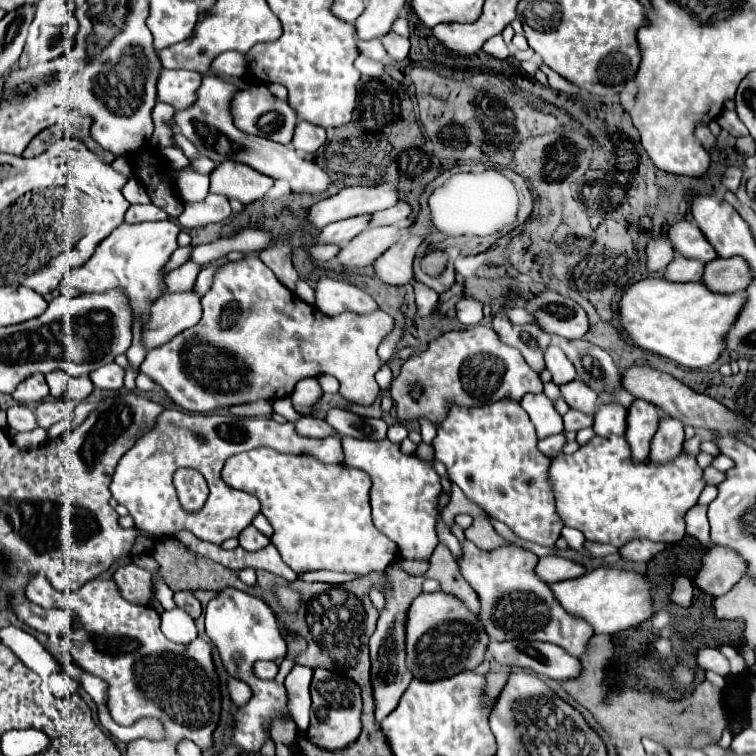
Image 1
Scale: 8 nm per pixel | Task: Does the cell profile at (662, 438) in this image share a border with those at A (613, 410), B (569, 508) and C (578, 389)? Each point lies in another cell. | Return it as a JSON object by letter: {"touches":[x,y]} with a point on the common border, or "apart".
{"A":"apart","B":{"touches":[667,460]},"C":"apart"}

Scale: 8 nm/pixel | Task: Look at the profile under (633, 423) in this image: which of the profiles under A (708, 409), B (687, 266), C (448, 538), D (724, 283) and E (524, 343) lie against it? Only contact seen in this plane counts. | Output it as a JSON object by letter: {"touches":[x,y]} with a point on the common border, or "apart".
{"A":{"touches":[651,403]},"B":"apart","C":"apart","D":"apart","E":"apart"}

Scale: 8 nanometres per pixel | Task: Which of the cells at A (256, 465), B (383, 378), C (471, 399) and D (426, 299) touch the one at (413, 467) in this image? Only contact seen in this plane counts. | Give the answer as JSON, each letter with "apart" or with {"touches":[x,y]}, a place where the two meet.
{"A":{"touches":[371,507]},"B":"apart","C":"apart","D":"apart"}

